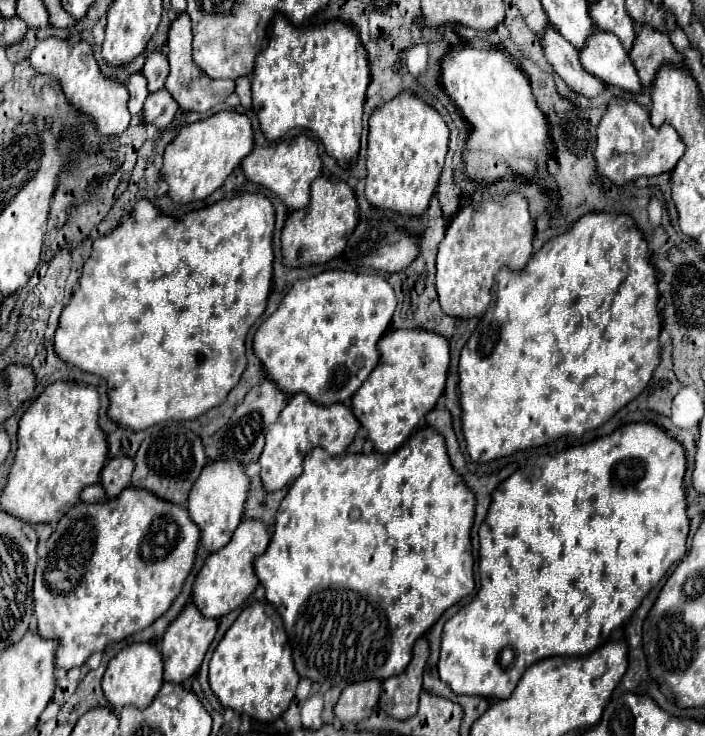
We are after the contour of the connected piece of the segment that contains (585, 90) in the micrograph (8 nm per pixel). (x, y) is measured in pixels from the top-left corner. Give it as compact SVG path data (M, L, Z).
M548 27L544 37L540 39L546 59L552 63L554 71L570 85L572 91L584 95L584 97L596 97L606 91L604 81L600 81L596 75L588 73L580 63L578 49L566 41L554 27Z

